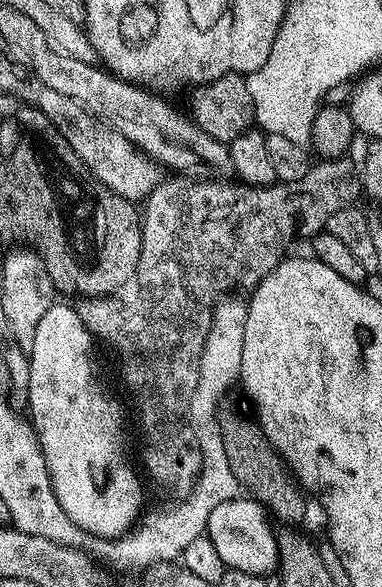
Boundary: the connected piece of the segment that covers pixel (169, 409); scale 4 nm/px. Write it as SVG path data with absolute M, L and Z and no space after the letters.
M341 158L338 160L320 160L309 167L301 180L294 180L287 184L276 182L269 187L251 186L243 182L228 184L227 179L223 180L192 180L189 182L184 178L164 178L160 185L149 194L148 199L142 204L142 250L138 258L138 266L134 274L124 283L114 295L110 296L90 296L81 299L75 305L75 310L82 318L82 322L88 327L97 341L108 340L110 347L116 351L116 356L120 359L120 376L124 379L126 387L132 391L132 400L136 403L136 412L140 415L140 428L144 431L144 468L148 471L148 476L160 488L169 488L172 492L180 492L191 489L200 477L200 467L204 462L203 454L200 452L200 441L197 429L190 419L190 402L194 398L194 390L198 386L198 366L202 362L202 350L206 346L206 338L210 334L212 316L216 313L216 305L227 292L232 292L235 288L245 288L251 290L280 265L285 259L288 247L296 240L296 235L312 238L317 233L323 233L327 229L330 218L333 214L338 214L338 210L351 208L357 203L356 195L362 192L362 176L351 164L351 159Z

